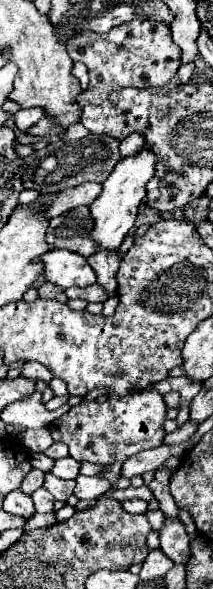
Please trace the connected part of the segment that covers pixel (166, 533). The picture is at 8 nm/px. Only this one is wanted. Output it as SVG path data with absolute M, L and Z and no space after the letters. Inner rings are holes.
M166 519L160 529L160 549L174 561L186 563L190 557L190 539L180 519Z

